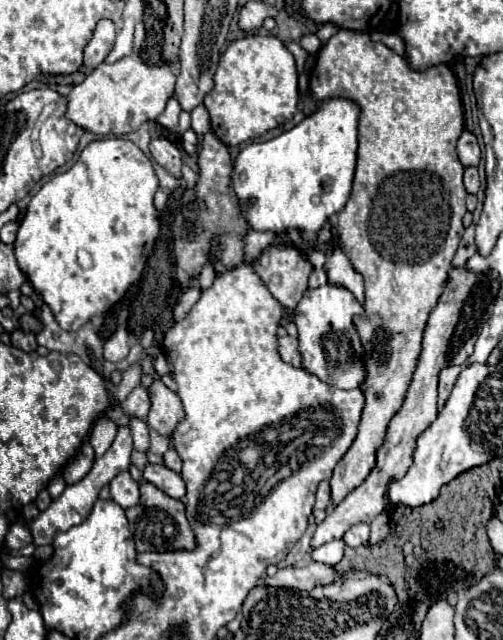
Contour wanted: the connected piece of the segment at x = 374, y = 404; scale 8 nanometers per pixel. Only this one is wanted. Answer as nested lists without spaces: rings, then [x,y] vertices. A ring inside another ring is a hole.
[[[341,29],[327,43],[323,43],[319,51],[315,69],[309,79],[309,95],[303,109],[305,115],[311,115],[317,103],[333,97],[343,97],[359,105],[359,147],[353,191],[345,209],[339,213],[337,229],[345,255],[365,281],[365,313],[363,317],[355,317],[353,325],[359,333],[367,357],[363,359],[365,407],[359,423],[359,433],[331,475],[331,499],[337,505],[369,477],[371,469],[375,467],[375,453],[385,441],[387,425],[405,399],[421,353],[421,339],[427,317],[443,293],[447,271],[451,269],[451,259],[465,231],[461,219],[467,213],[467,191],[463,187],[465,167],[457,159],[455,151],[457,139],[463,131],[463,105],[457,77],[449,65],[435,65],[425,71],[417,71],[407,65],[405,57],[391,51],[385,43],[371,41],[369,33]],[[383,349],[389,351],[389,357],[379,355]]]

